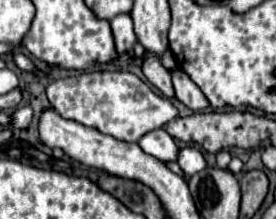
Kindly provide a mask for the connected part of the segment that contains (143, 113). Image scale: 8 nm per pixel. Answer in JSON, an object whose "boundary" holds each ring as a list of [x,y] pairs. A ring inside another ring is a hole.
{"boundary":[[[87,71],[65,77],[47,87],[47,97],[63,119],[77,121],[127,143],[137,143],[145,133],[179,117],[177,107],[167,97],[155,95],[137,75],[127,71]]]}

